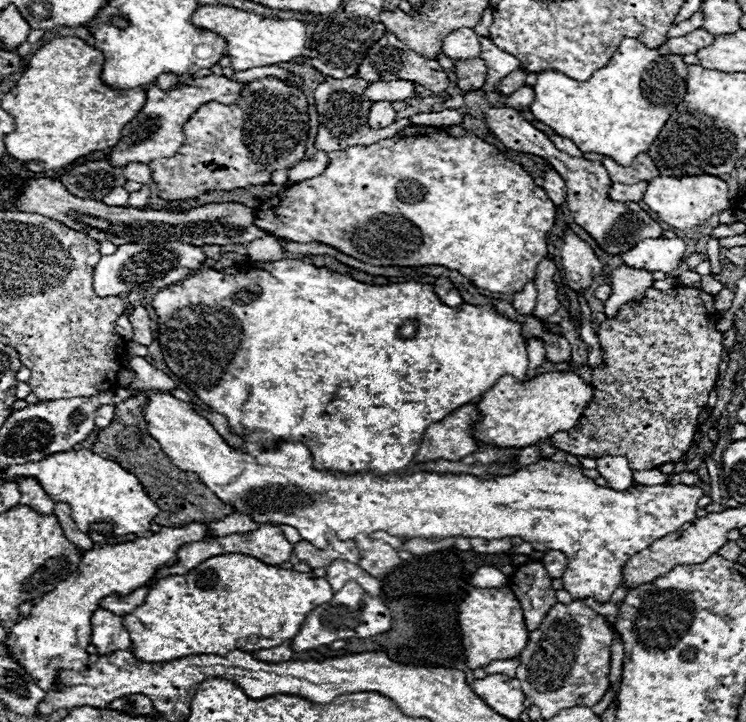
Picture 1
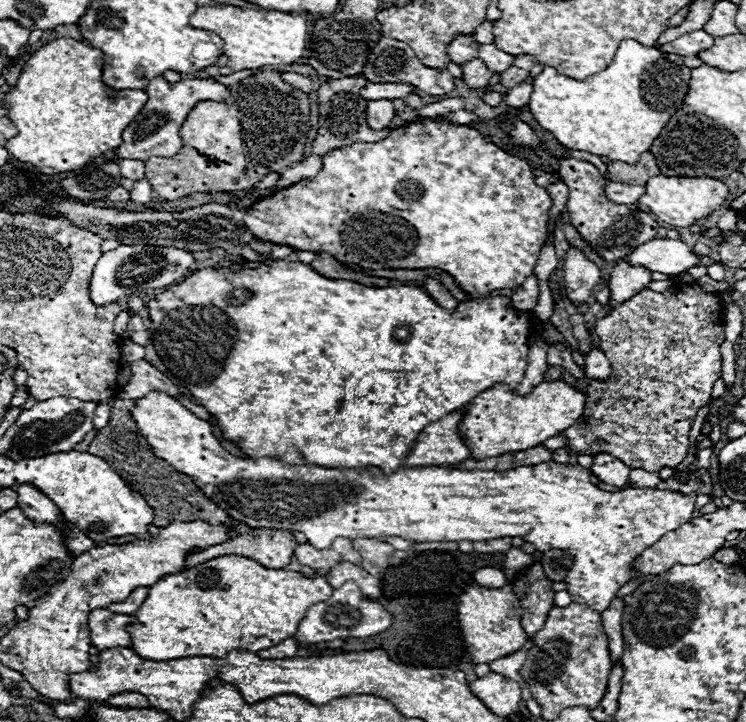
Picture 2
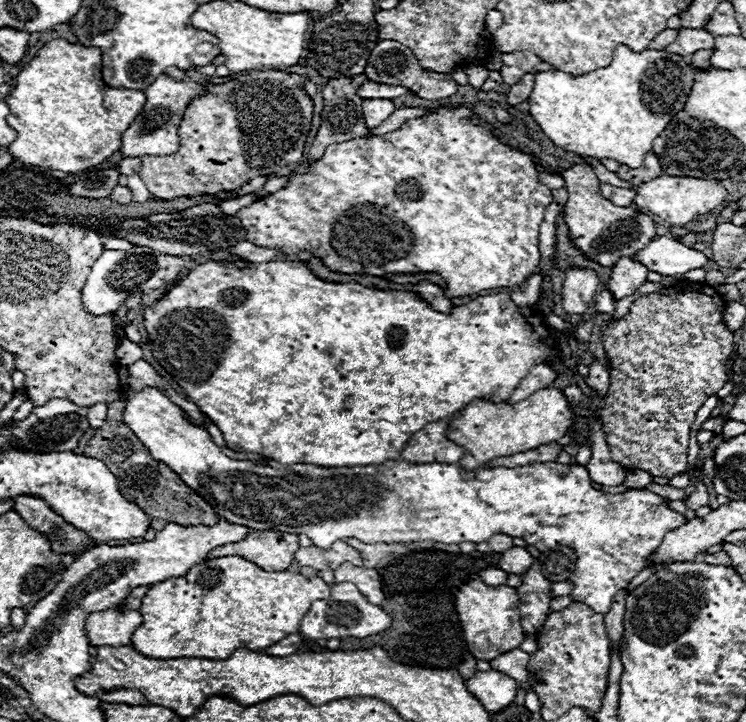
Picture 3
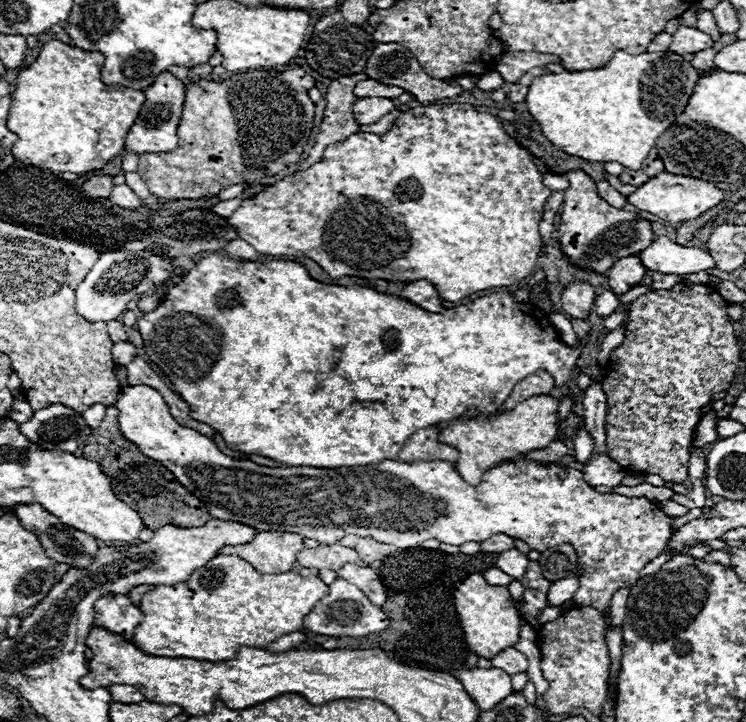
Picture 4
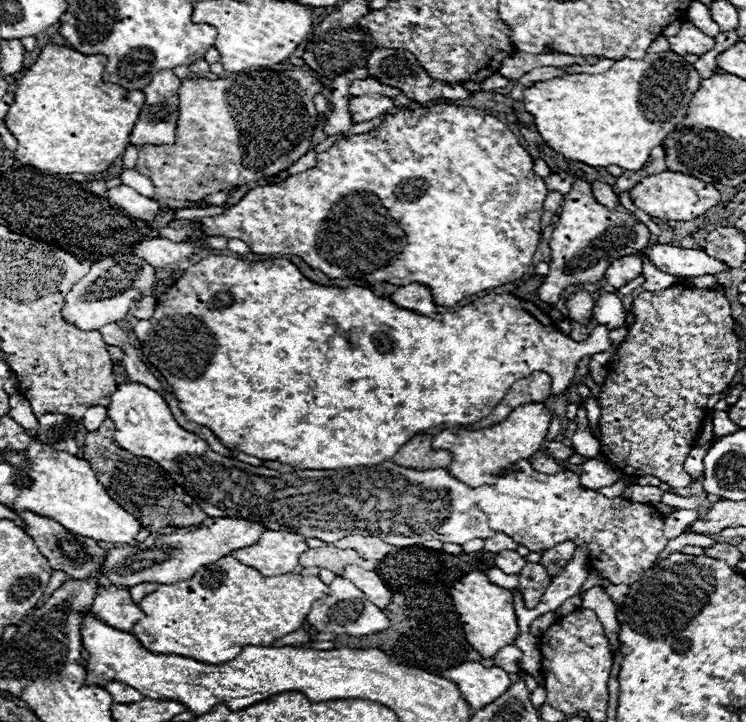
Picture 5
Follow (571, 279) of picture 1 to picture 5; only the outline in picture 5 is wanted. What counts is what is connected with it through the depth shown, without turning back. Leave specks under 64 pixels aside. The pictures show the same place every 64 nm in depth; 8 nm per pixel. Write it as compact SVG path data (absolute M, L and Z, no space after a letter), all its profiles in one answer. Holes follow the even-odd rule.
M578 290L566 298L566 308L568 308L568 318L580 324L588 324L592 320L592 308L594 300L590 292Z

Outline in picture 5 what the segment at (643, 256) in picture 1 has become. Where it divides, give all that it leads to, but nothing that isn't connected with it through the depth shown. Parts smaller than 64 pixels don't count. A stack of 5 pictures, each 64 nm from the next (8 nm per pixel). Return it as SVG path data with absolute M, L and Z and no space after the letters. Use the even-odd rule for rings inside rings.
M654 244L646 248L646 258L662 272L674 276L702 276L702 274L716 274L728 270L722 262L708 256L704 250L698 248L680 248L670 244Z

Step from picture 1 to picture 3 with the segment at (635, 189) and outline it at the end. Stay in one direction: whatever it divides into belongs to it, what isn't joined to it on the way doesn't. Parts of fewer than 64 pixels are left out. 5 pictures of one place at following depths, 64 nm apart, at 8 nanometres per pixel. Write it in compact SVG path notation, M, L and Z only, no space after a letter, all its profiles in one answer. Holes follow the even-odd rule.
M600 184L600 190L604 198L608 198L616 206L630 206L638 194L638 190L628 190L628 188L618 188L610 184Z

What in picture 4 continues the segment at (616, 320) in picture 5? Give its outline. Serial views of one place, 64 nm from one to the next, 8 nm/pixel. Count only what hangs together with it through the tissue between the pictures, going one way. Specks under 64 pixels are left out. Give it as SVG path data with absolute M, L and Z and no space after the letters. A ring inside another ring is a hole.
M610 290L602 292L594 302L594 312L598 316L610 316L616 308L618 308L618 296L614 292L610 292Z

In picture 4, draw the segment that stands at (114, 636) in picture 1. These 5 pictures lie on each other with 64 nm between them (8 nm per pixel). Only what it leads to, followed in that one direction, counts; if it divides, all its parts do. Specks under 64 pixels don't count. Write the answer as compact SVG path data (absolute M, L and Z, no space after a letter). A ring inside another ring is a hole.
M104 596L100 602L96 602L96 618L94 626L104 628L112 634L122 636L124 640L130 640L134 634L134 628L142 622L144 614L140 608L132 606L128 596Z

